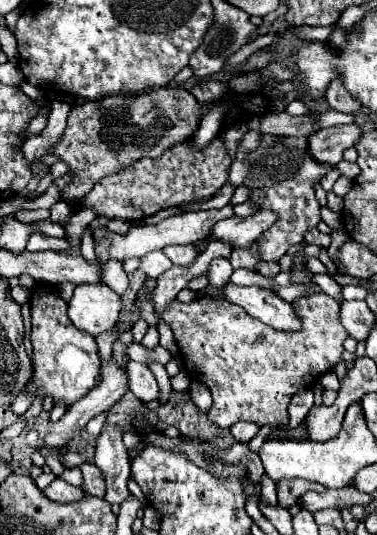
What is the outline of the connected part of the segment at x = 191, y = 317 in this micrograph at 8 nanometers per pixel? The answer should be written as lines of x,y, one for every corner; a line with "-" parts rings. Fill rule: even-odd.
312,294
306,298
298,298
292,302
296,308
300,320
302,320
302,330
300,332
278,332
274,328
268,328
260,320
248,316
244,308
228,302
228,300
214,300
214,298
198,298
188,304
174,300
168,304
164,316
160,316
174,332
184,372
192,378
208,386
212,392
214,404
208,412
208,418
220,426
220,428
230,428
232,424
246,420
254,422
258,426
270,424
270,426
284,426
288,422
288,402
290,398
302,388
314,388
318,378
332,370
332,366
342,358
342,342
348,338
346,328
340,324
340,304
330,298
328,294

